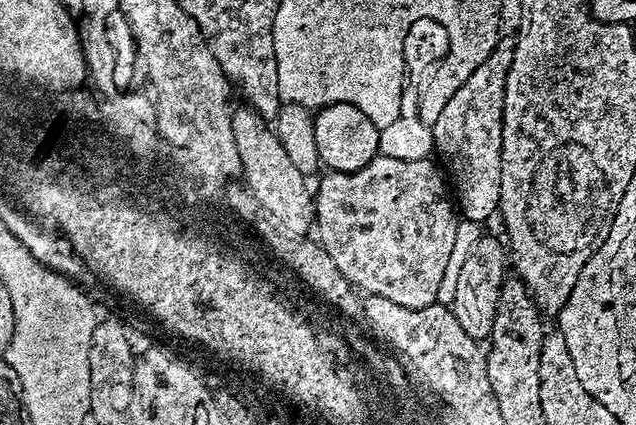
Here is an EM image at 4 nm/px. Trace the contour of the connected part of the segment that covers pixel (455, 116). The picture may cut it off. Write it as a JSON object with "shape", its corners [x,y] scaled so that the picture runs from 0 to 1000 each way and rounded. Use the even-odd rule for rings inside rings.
{"shape":[[[781,87],[780,108],[764,132],[764,141],[758,141],[758,151],[752,151],[752,160],[745,160],[745,169],[739,169],[739,179],[730,184],[728,198],[700,228],[698,252],[686,266],[687,282],[678,296],[682,362],[708,431],[715,492],[728,520],[750,527],[759,527],[772,504],[778,506],[786,492],[796,179],[802,169],[802,151],[808,141],[808,113],[811,111],[810,87],[792,87]]]}

